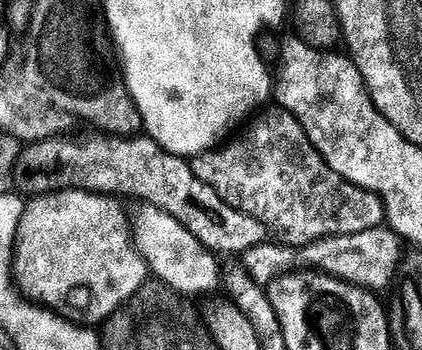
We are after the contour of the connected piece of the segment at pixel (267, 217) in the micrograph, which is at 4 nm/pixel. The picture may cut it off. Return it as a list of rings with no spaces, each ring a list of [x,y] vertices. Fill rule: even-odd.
[[[281,106],[273,107],[260,113],[239,136],[231,135],[221,146],[199,152],[193,157],[189,166],[196,178],[208,185],[222,199],[223,205],[247,215],[248,218],[256,219],[263,224],[270,236],[274,235],[282,244],[291,244],[295,250],[301,250],[317,240],[326,240],[330,236],[358,234],[360,230],[383,227],[386,208],[381,198],[375,192],[358,188],[336,174],[336,170],[332,170],[332,166],[328,166],[325,158],[318,153],[316,146],[310,144],[304,126],[300,126],[294,115]],[[297,144],[306,151],[307,172],[298,169],[298,156],[290,149]]]

